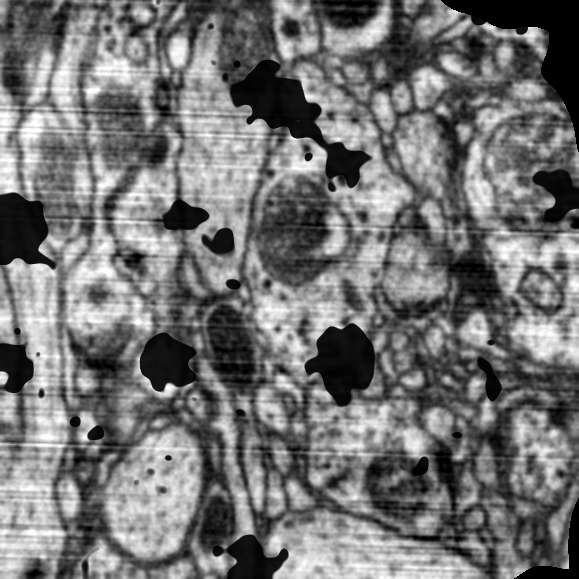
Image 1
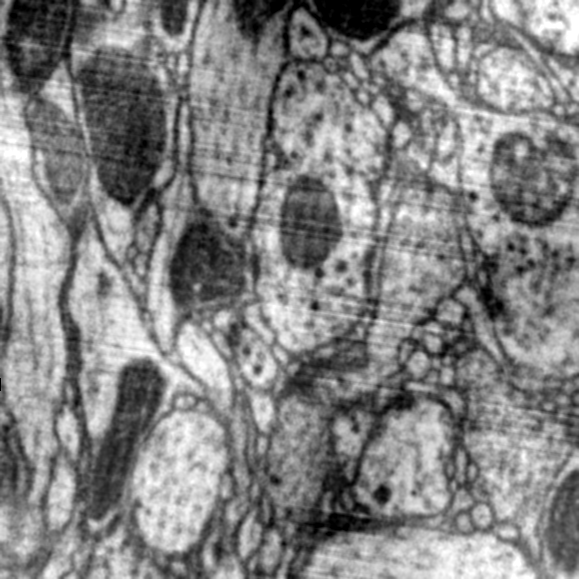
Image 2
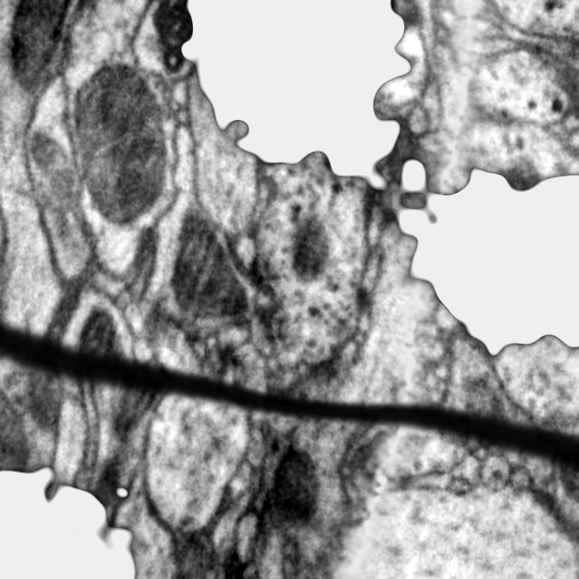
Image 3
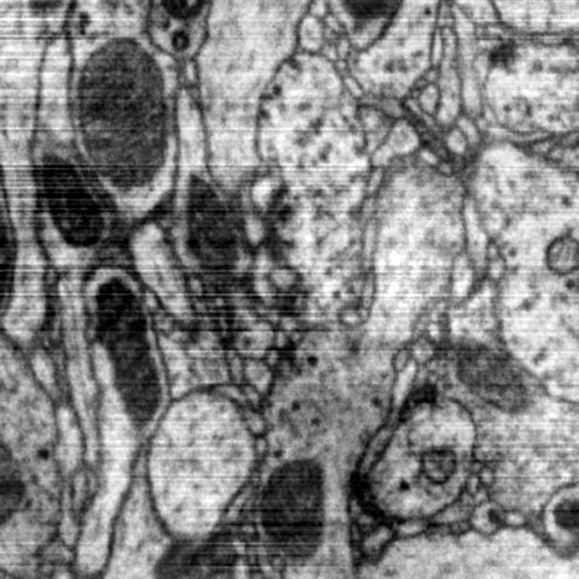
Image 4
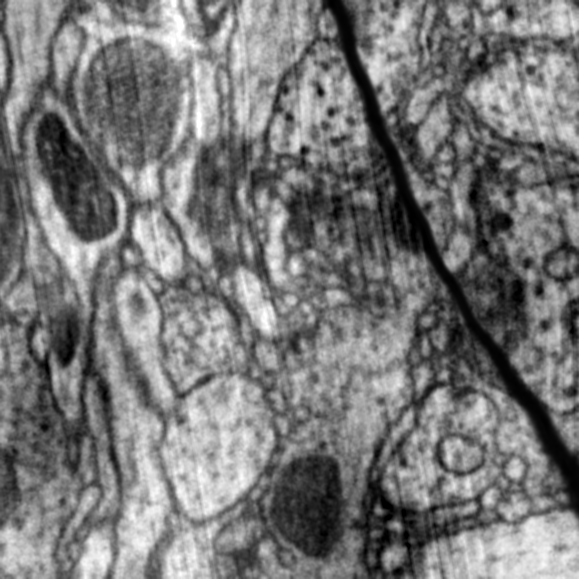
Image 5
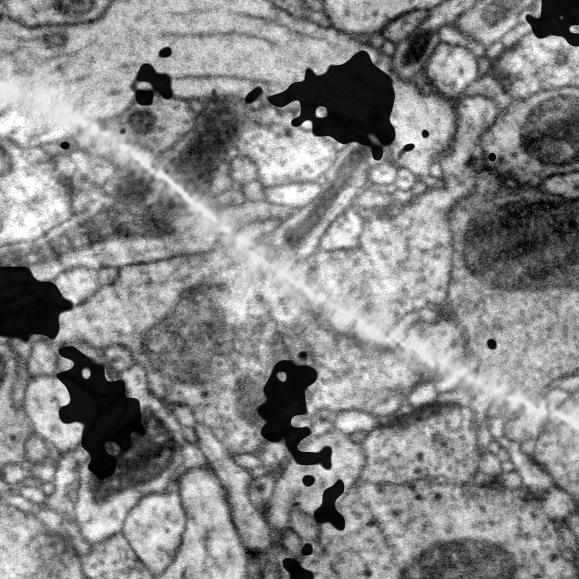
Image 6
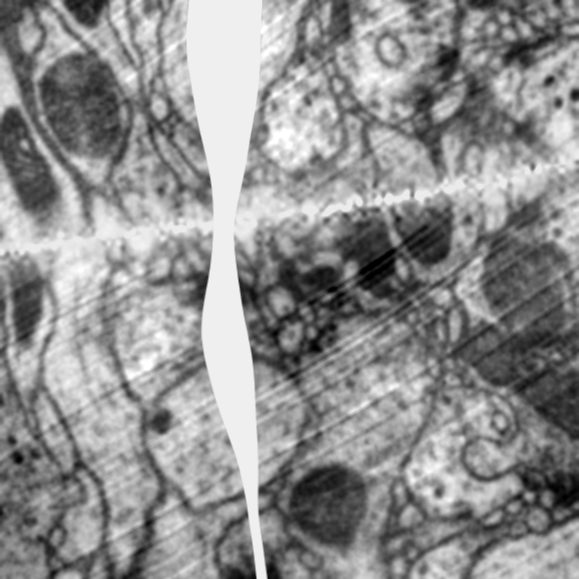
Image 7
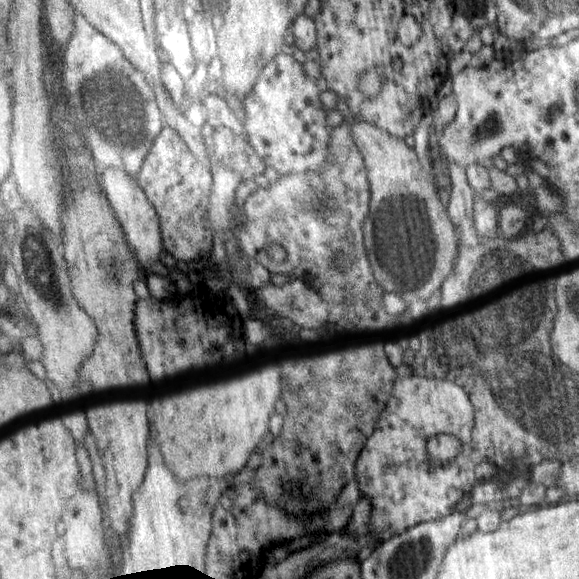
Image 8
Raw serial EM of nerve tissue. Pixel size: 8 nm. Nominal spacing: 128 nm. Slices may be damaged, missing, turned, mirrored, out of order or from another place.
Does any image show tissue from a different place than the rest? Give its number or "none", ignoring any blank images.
6

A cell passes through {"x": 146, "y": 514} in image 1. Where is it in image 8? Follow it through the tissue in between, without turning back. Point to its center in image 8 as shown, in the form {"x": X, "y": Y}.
{"x": 205, "y": 414}

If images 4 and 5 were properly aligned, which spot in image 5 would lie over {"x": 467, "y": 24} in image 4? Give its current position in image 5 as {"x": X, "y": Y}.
{"x": 448, "y": 32}

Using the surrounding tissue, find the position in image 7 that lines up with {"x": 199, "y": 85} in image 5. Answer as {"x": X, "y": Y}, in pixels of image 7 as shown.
{"x": 138, "y": 100}

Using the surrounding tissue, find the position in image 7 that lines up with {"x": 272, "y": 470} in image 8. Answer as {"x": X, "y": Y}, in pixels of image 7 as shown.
{"x": 303, "y": 485}

